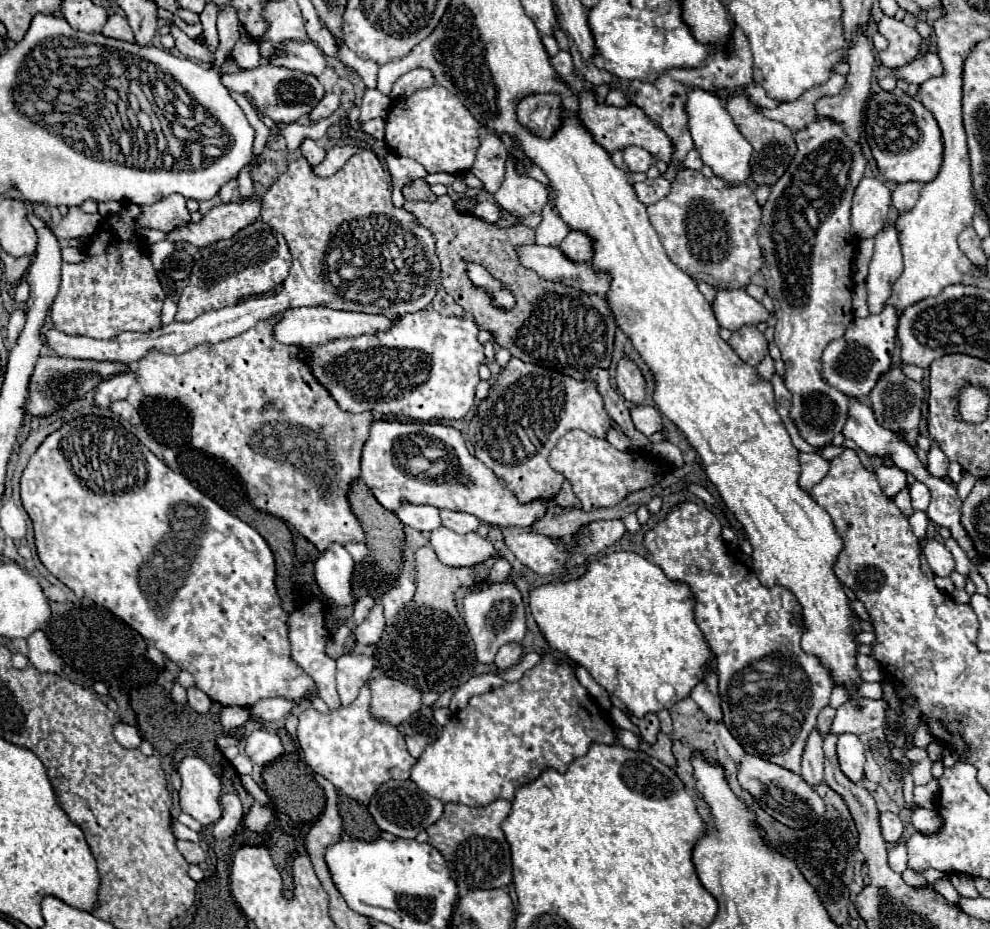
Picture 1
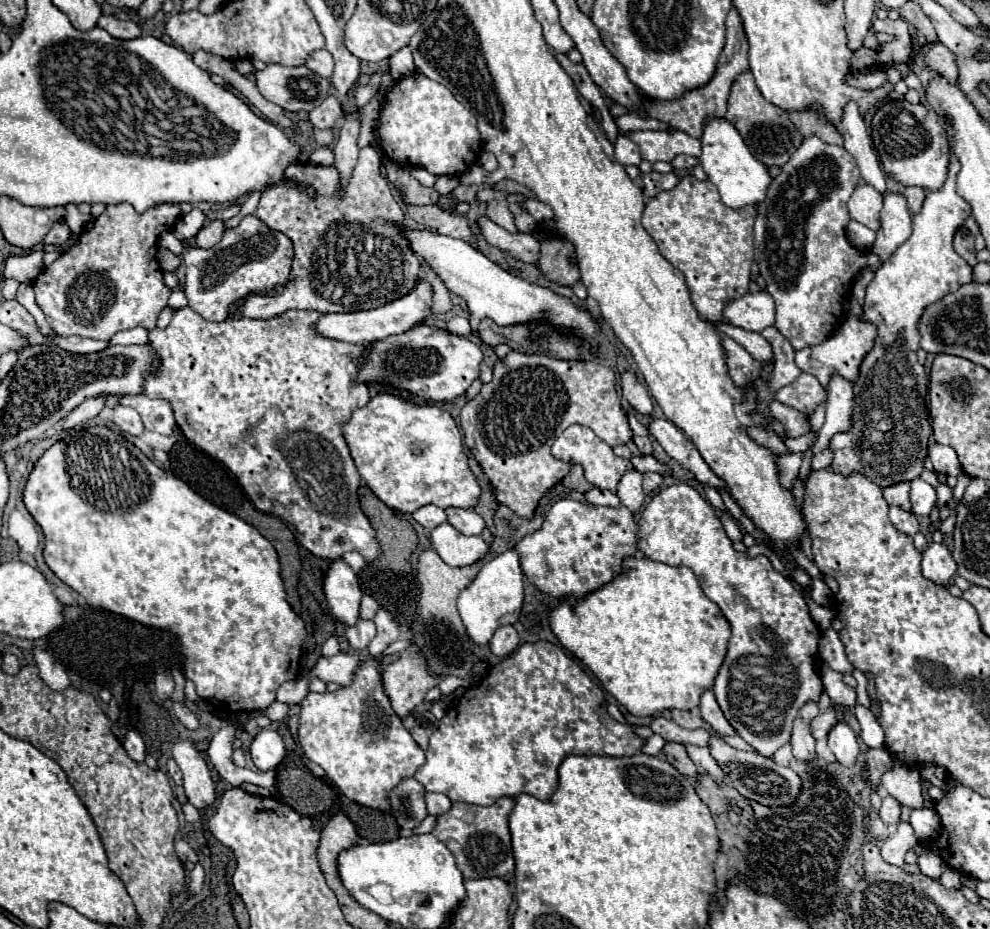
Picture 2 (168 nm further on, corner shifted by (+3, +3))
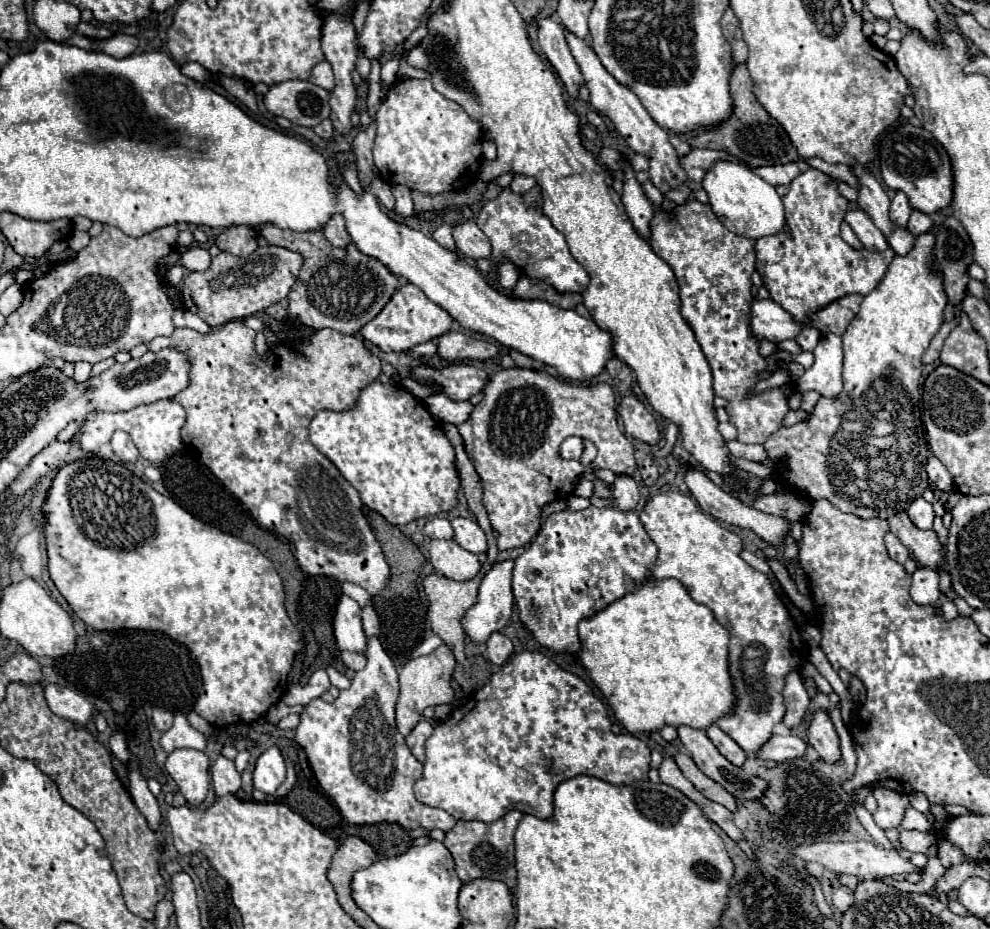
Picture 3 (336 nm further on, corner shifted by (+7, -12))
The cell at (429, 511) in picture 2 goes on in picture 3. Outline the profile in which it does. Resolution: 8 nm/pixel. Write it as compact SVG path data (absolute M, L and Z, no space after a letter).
M430 518L426 524L424 524L424 534L428 538L452 538L452 526L446 518Z

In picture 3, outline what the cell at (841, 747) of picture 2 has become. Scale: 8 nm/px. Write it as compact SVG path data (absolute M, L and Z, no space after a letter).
M816 712L808 728L808 742L816 748L820 758L828 764L836 764L842 758L840 740L834 730L834 724L826 712Z

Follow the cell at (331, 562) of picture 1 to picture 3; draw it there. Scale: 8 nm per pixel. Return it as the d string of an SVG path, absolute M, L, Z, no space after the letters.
M342 594L334 614L334 636L340 650L366 652L366 636L360 622L360 606L354 598Z

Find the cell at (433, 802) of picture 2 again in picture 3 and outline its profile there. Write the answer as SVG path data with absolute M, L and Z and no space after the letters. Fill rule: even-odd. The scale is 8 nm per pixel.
M372 636L366 648L368 664L356 672L352 686L328 704L312 700L300 714L294 740L304 748L316 780L350 824L396 822L404 828L450 830L456 820L414 798L412 786L422 776L422 764L412 756L404 736L396 730L394 704L398 700L398 672L380 640ZM358 772L372 772L372 786Z

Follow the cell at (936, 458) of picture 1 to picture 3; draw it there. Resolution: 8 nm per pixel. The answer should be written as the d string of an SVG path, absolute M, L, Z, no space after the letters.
M930 458L928 464L926 464L926 474L928 474L928 480L930 484L934 484L938 490L944 490L944 492L952 492L952 476L948 472L948 468L938 460L938 458Z

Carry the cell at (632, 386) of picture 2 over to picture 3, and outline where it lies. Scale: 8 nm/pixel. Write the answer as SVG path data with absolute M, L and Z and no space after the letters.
M624 396L618 405L618 414L624 422L626 432L646 444L656 444L660 438L660 428L656 418L644 408L640 400L634 396Z

